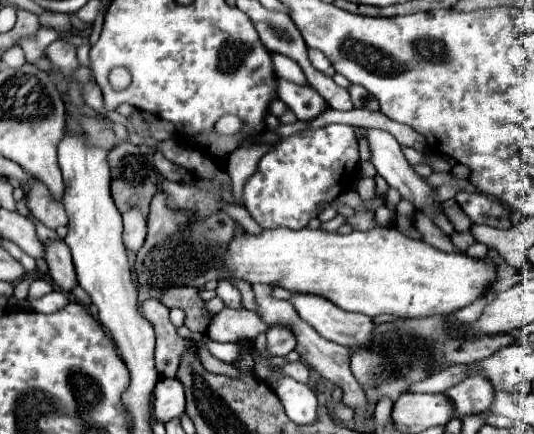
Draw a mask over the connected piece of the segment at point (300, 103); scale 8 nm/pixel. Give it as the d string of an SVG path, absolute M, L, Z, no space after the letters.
M278 79L278 97L300 121L312 121L328 107L318 91L314 91L310 85L296 85L286 79Z

